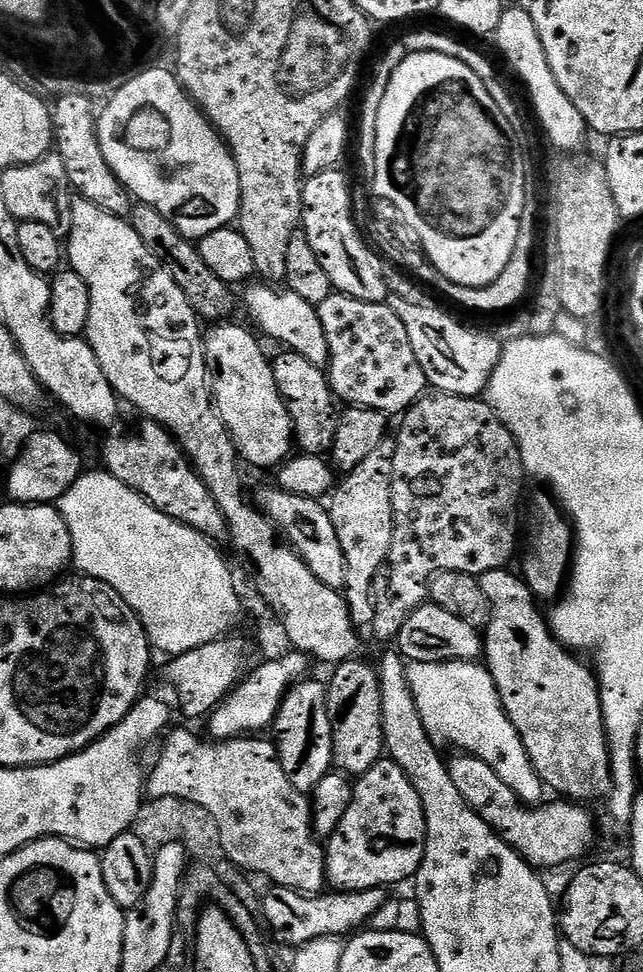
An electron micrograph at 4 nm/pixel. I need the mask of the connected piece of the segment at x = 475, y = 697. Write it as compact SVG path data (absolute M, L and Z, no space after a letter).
M470 660L409 663L408 681L429 738L440 746L453 744L461 753L486 762L486 766L490 766L490 770L494 770L494 774L498 774L521 800L536 802L541 799L539 796L546 792L546 785L533 770L522 738L518 738L510 718L504 713L487 667Z

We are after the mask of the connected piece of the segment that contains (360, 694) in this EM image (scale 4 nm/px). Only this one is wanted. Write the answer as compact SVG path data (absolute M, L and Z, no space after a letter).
M345 660L333 669L333 676L327 683L327 712L330 714L332 730L332 762L349 778L359 778L366 770L374 767L385 755L384 735L381 726L381 686L379 671L360 660Z

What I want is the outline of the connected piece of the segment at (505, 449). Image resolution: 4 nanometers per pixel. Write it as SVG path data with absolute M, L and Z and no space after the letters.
M435 390L429 391L427 394L420 396L415 402L408 407L407 412L403 413L402 419L404 420L400 424L400 433L394 436L396 441L396 449L394 450L394 478L392 479L392 505L394 506L394 538L390 542L390 554L388 555L388 563L386 565L386 575L383 577L384 589L375 593L376 597L376 609L374 610L374 622L370 626L370 633L373 636L382 641L391 643L395 641L397 634L402 630L402 626L406 622L406 618L410 618L410 614L414 610L418 610L428 600L428 581L431 580L434 574L439 572L461 572L462 574L470 574L471 576L479 578L482 574L486 574L490 570L498 570L499 568L508 568L511 565L512 555L516 552L516 543L521 543L522 532L520 536L520 499L524 496L524 480L526 481L526 473L524 470L524 463L522 462L522 454L520 453L520 447L518 442L514 438L514 434L510 434L510 430L502 422L502 418L498 418L498 414L487 402L487 399L477 398L474 396L455 396L449 392L438 392Z

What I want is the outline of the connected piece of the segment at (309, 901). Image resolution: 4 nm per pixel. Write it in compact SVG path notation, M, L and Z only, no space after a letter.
M272 886L269 889L264 896L263 923L273 937L276 935L282 943L292 944L291 946L299 946L323 936L347 937L349 934L363 929L367 925L368 919L374 914L378 914L378 910L390 898L388 888L371 888L361 892L332 894L336 896L305 894L294 888L279 886Z

